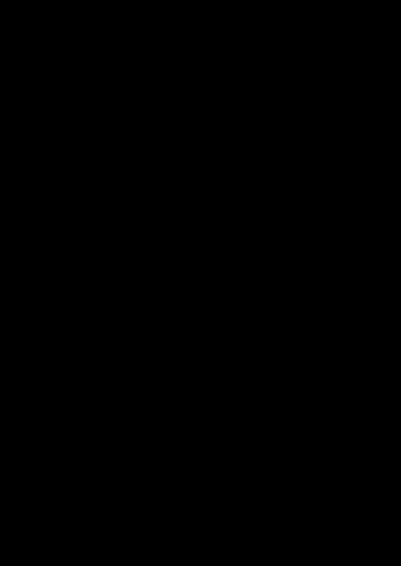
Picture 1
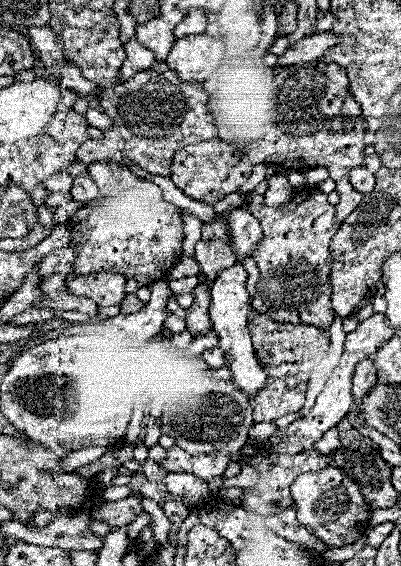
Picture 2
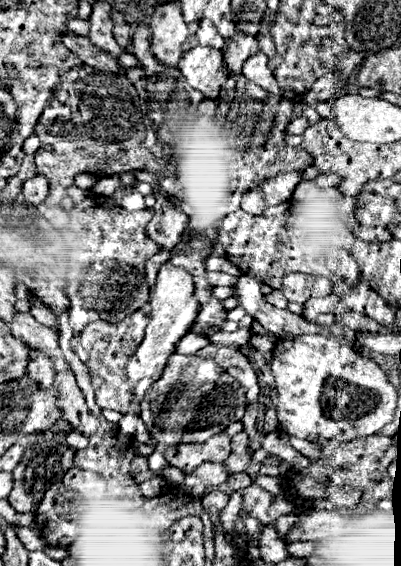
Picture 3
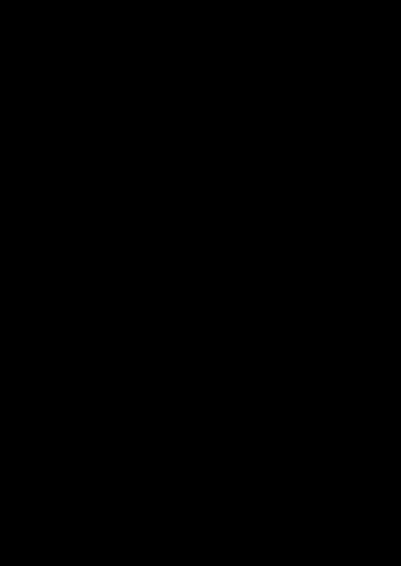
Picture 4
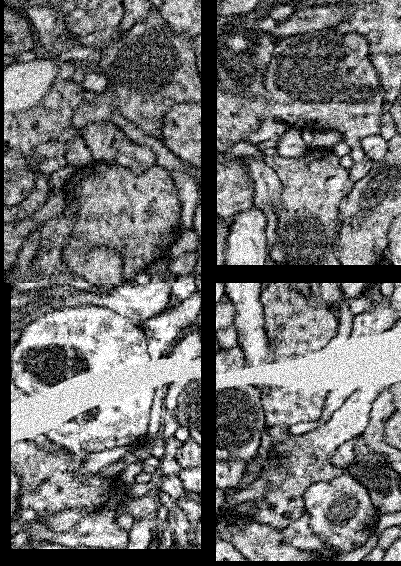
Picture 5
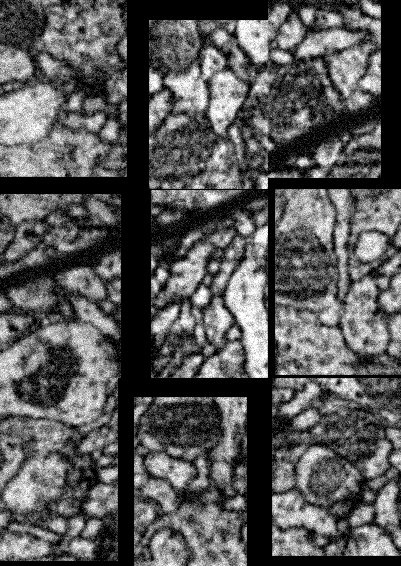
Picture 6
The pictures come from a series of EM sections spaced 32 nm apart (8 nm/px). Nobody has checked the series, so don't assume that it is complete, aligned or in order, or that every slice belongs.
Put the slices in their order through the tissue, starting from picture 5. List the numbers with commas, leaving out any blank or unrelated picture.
5, 2, 3, 6

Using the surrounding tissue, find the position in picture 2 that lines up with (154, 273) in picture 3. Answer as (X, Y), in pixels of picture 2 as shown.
(249, 277)

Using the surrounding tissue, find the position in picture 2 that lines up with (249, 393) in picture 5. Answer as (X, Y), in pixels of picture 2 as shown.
(236, 397)

